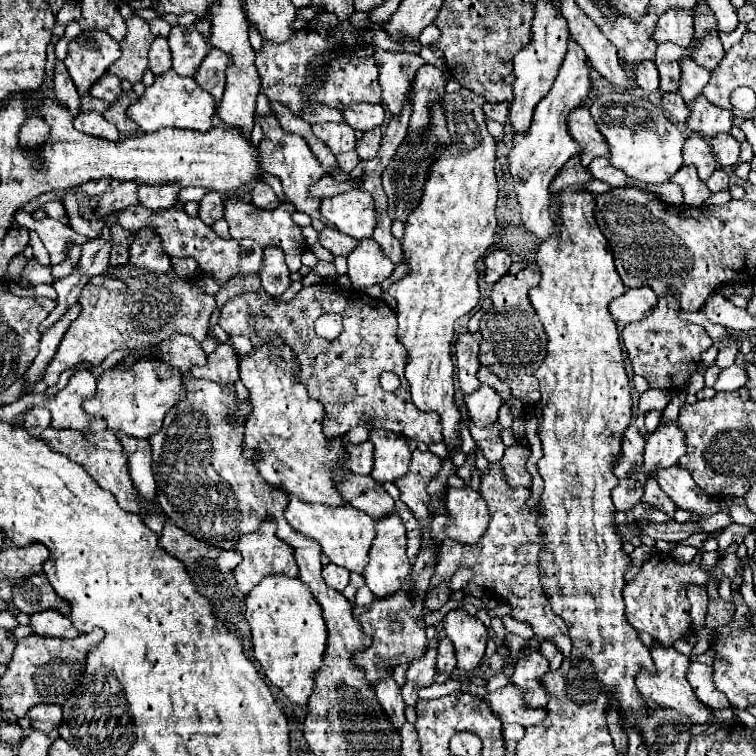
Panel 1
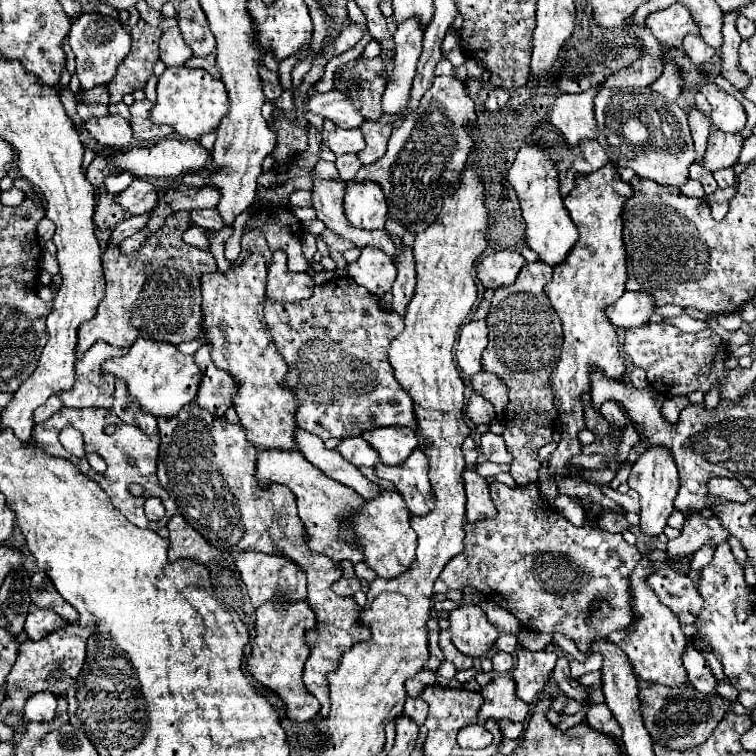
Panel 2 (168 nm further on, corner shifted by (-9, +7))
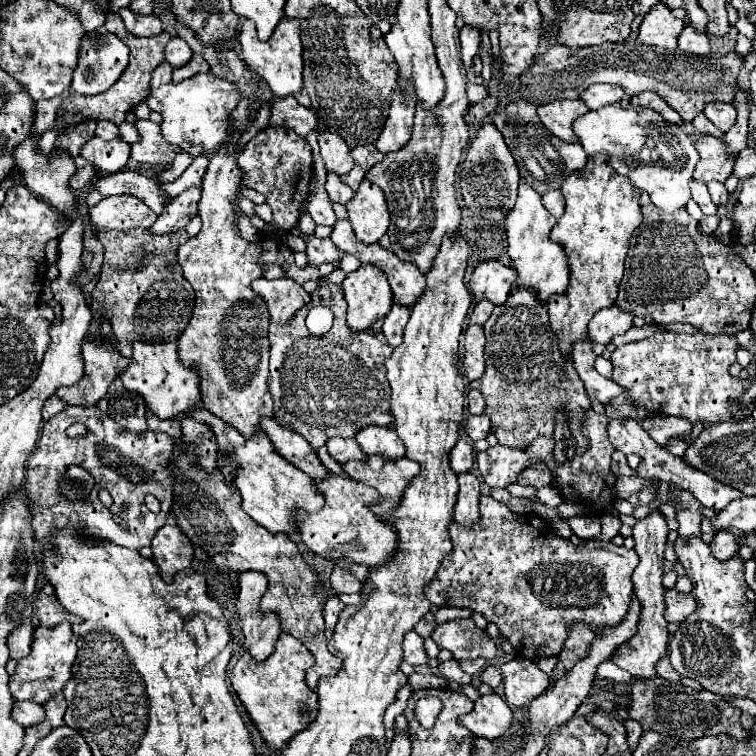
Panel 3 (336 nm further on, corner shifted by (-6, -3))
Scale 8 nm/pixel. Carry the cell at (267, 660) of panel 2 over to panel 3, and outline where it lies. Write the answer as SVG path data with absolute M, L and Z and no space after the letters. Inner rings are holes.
M279 635L273 655L263 663L253 663L249 655L243 655L235 663L231 671L233 691L269 747L283 749L295 733L307 729L315 721L319 711L317 691L309 689L305 683L305 671L311 665L313 657L301 647L301 643L297 643L297 639L291 639L291 635Z

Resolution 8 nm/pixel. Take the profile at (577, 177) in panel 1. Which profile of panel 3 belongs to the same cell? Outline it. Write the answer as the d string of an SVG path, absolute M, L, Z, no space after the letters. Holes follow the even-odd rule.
M559 189L547 191L547 193L543 195L543 205L545 205L545 209L547 209L555 219L559 219L559 217L563 215L563 195L561 195L561 191L559 191Z

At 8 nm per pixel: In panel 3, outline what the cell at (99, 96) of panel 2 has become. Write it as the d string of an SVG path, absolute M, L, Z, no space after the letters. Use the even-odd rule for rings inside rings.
M89 121L89 123L81 123L77 127L71 127L67 131L63 131L57 141L55 141L55 147L61 151L65 149L67 153L71 153L71 157L77 157L81 147L95 135L95 121Z

